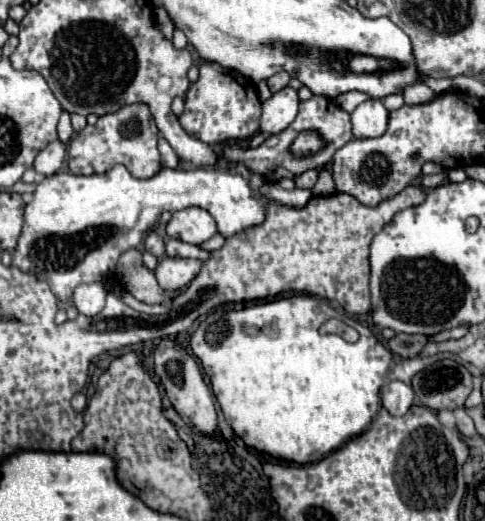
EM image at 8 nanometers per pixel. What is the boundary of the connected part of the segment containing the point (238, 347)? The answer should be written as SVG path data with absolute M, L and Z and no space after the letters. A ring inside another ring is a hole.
M291 295L241 309L219 307L209 313L193 333L193 355L201 361L205 375L209 375L213 395L225 421L247 447L279 461L307 465L323 459L371 425L379 411L379 389L387 379L393 355L365 325L343 313L331 315L331 311L339 313L321 297ZM331 317L353 325L353 329L359 331L359 341L347 343L339 335L322 334L321 323Z

